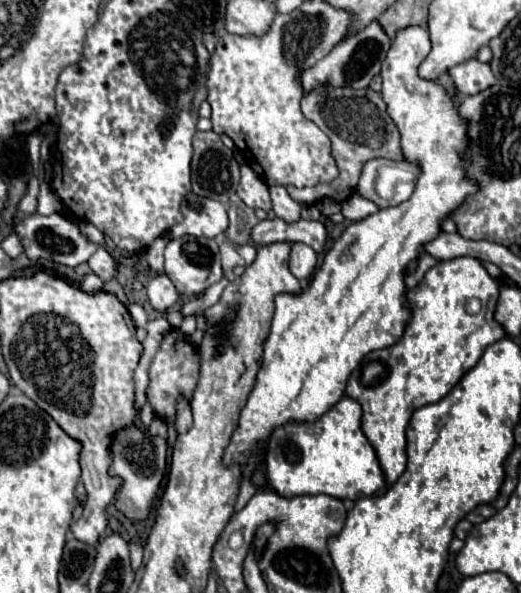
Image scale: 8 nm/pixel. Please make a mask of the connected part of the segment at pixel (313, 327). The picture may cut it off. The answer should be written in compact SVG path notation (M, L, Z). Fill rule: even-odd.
M423 26L401 28L393 38L381 68L387 112L399 126L405 160L419 162L423 170L415 192L407 202L391 206L387 210L379 210L377 214L371 214L369 218L351 224L335 242L335 246L325 254L321 268L301 294L279 294L275 298L275 316L271 324L271 334L265 342L263 364L257 374L255 388L241 412L239 428L233 434L231 444L227 446L223 460L225 464L245 464L249 454L255 450L257 442L267 440L275 426L281 426L289 420L309 422L325 414L343 396L349 374L357 368L361 358L373 350L389 348L401 338L403 326L409 320L409 308L405 302L407 292L403 284L403 270L407 262L419 256L423 242L429 242L431 238L435 238L435 234L441 232L441 220L447 218L447 214L455 210L467 194L475 192L475 186L471 186L471 182L463 178L463 154L459 154L459 150L463 150L463 122L459 122L455 102L453 98L447 98L447 90L443 86L439 86L437 82L421 80L417 76L417 68L429 54L429 50L429 32Z

